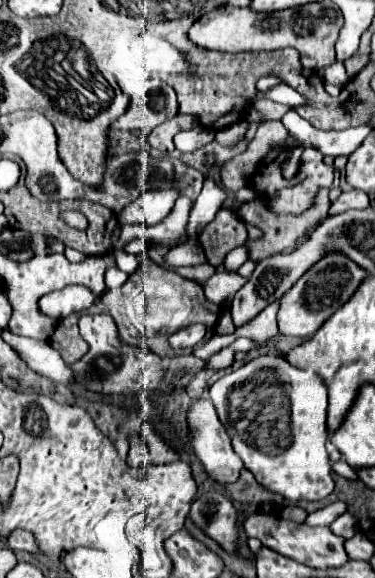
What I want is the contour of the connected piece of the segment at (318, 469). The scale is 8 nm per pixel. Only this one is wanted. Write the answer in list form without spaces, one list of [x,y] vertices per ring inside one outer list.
[[[262,355],[250,359],[240,369],[226,373],[210,387],[210,399],[218,411],[222,425],[226,427],[234,451],[244,461],[246,469],[254,473],[256,481],[268,491],[282,495],[288,501],[320,501],[328,497],[334,489],[330,459],[326,453],[326,407],[328,407],[328,389],[320,377],[308,369],[292,367],[288,361],[276,359],[272,355]]]

